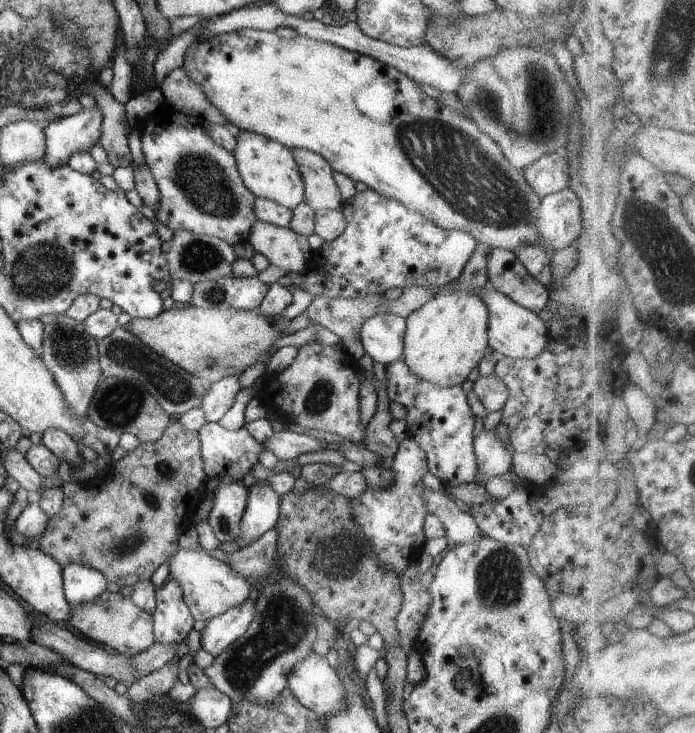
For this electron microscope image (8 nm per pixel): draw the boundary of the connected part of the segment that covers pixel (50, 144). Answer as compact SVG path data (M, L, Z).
M94 106L92 110L82 108L78 113L58 117L45 124L46 156L50 166L66 165L68 158L76 152L90 151L100 142L102 110Z

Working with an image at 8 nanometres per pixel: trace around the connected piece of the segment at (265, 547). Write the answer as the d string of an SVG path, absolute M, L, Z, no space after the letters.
M274 528L267 530L251 546L228 552L224 562L244 578L268 578L274 574L274 554L278 549L278 532Z

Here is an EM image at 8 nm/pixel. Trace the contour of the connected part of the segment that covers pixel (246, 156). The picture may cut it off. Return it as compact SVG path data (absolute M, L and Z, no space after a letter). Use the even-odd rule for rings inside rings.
M236 131L237 143L232 154L244 186L255 197L262 197L290 209L303 202L305 186L292 151L282 143L250 131Z

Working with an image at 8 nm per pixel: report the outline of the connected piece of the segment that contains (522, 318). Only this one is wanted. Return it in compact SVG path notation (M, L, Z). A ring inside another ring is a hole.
M489 285L475 290L486 304L488 316L487 341L496 355L511 359L536 358L548 344L549 327L534 311L526 310Z

